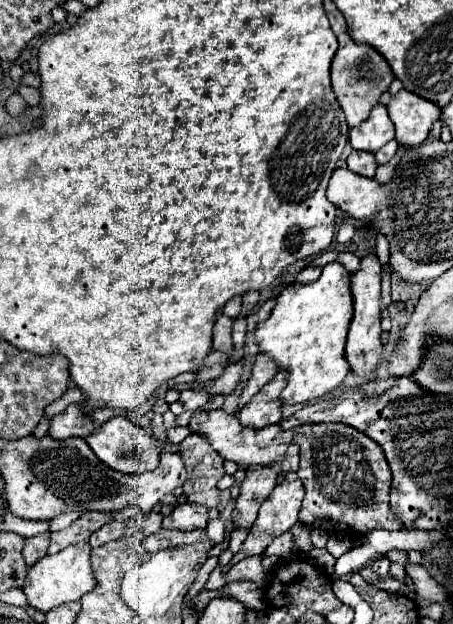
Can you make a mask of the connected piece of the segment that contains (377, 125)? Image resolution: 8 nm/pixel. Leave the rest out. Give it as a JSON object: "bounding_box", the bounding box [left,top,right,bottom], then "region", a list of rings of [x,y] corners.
{"bounding_box":[349,105,395,153],"region":[[[375,105],[371,115],[361,125],[351,129],[349,143],[353,149],[375,153],[393,137],[395,137],[395,127],[387,115],[387,107]]]}

